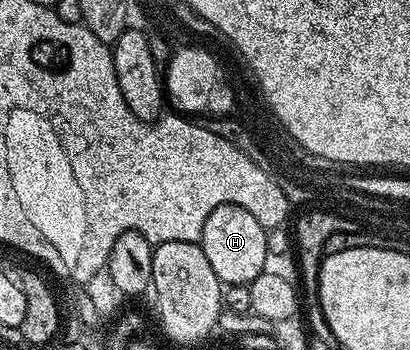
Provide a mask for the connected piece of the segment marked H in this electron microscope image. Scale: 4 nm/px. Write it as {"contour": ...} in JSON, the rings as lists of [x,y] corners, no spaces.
{"contour":[[[223,205],[214,207],[206,218],[206,227],[202,227],[200,246],[206,251],[206,260],[214,267],[214,275],[225,286],[251,285],[253,279],[265,272],[270,258],[267,251],[267,233],[250,211],[240,205]]]}

